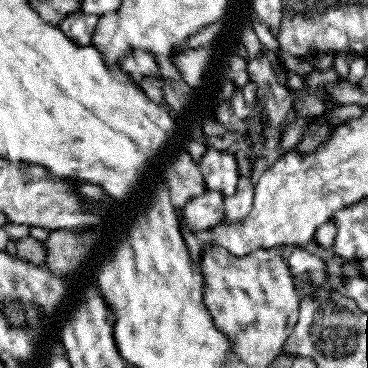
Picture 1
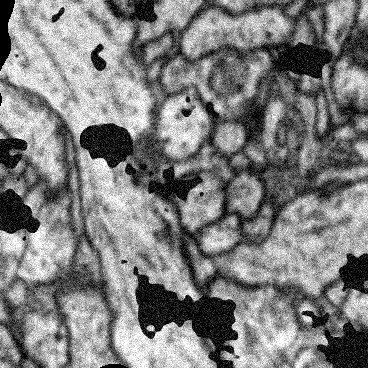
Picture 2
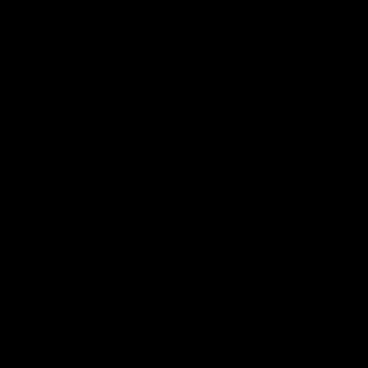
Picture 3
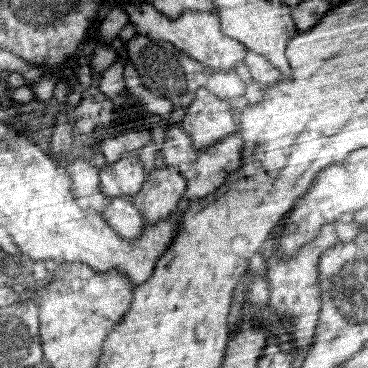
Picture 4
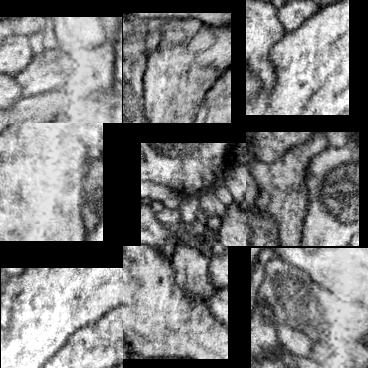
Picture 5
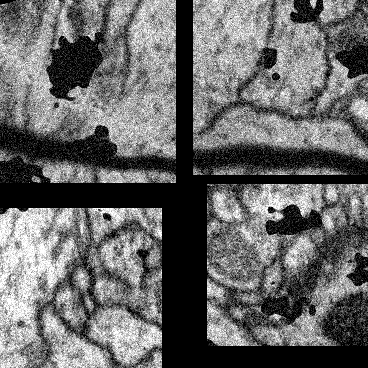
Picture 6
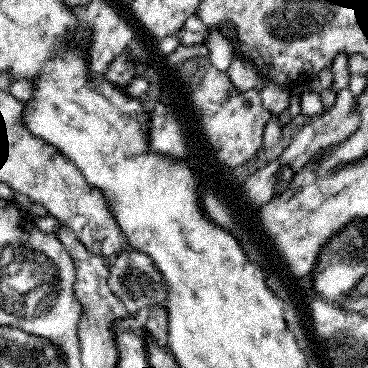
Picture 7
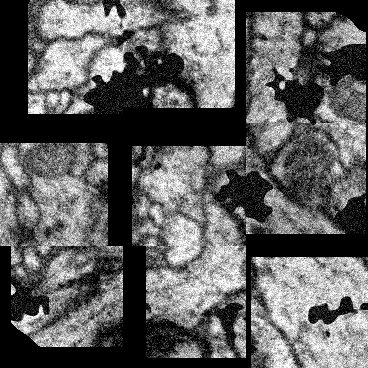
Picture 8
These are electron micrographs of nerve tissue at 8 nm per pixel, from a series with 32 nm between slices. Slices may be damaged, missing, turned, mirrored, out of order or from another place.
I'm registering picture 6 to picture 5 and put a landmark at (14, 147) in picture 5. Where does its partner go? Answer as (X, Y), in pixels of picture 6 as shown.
(211, 93)

